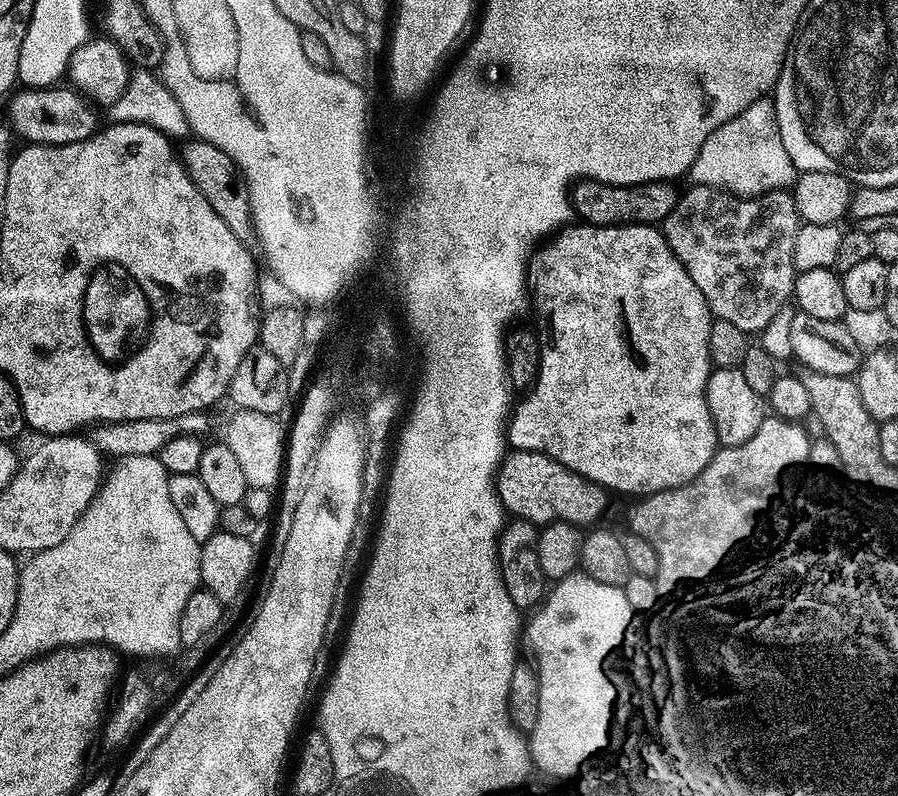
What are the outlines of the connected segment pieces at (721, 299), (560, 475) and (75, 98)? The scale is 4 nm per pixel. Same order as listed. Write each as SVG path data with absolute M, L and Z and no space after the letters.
M705 184L689 187L689 192L679 197L664 219L662 231L670 250L686 266L686 274L694 278L694 286L702 290L717 320L731 322L738 330L749 334L759 334L778 314L784 304L789 303L794 292L798 275L794 266L794 238L800 229L801 219L796 213L791 191L768 192L764 196L745 198L723 192L721 188L711 188Z
M519 450L505 455L496 477L496 493L500 495L505 513L537 526L553 524L556 520L577 526L595 525L595 520L607 510L610 497L609 489L562 466L562 462L541 452Z
M25 87L20 91L24 92L18 93L19 91L17 91L15 95L7 101L7 103L9 102L9 122L7 121L7 123L10 125L11 131L15 133L15 135L17 132L17 134L24 139L24 142L28 144L73 144L74 142L82 142L97 132L97 109L71 87Z

